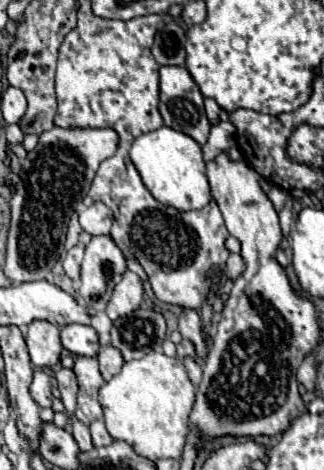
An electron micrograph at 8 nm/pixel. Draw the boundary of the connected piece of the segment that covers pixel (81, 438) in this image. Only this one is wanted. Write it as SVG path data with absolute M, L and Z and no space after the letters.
M72 420L74 422L74 430L72 430L72 436L76 438L76 444L80 446L82 452L90 450L92 448L92 440L90 440L90 430L84 426L84 424L78 424L78 420Z

